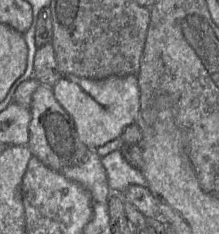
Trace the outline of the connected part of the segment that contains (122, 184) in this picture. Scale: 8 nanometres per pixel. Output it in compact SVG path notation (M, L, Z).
M119 149L103 156L101 161L113 193L123 194L131 185L148 187L148 182L142 171L131 166Z

